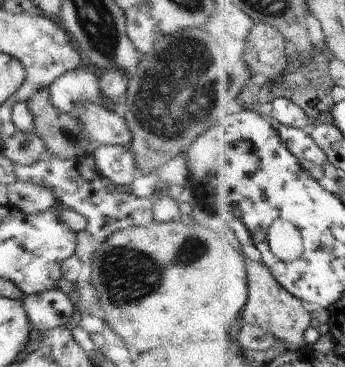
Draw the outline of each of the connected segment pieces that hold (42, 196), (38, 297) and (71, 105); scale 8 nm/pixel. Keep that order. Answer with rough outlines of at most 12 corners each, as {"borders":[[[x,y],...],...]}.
{"borders":[[[21,179],[8,184],[9,205],[27,213],[58,204],[51,189]],[[56,287],[22,298],[30,327],[44,333],[71,320]],[[77,68],[49,85],[51,104],[74,114],[90,102],[114,111],[101,96],[93,68]]]}

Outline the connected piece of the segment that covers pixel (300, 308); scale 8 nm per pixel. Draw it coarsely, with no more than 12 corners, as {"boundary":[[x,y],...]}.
{"boundary":[[252,250],[243,323],[291,350],[310,346],[313,314]]}

